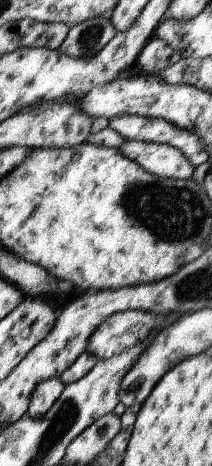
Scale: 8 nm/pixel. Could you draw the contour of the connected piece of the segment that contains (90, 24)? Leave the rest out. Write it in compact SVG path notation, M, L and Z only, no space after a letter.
M109 17L91 18L71 26L64 42L58 48L72 58L90 58L102 49L117 35Z

